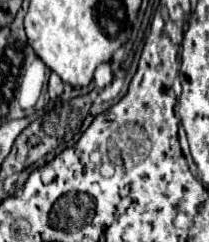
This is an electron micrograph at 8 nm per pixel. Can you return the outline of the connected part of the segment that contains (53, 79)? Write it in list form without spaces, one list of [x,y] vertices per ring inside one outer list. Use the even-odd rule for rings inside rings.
[[[51,72],[51,76],[49,76],[49,96],[51,96],[51,100],[61,96],[61,92],[63,92],[63,80],[55,72]]]

